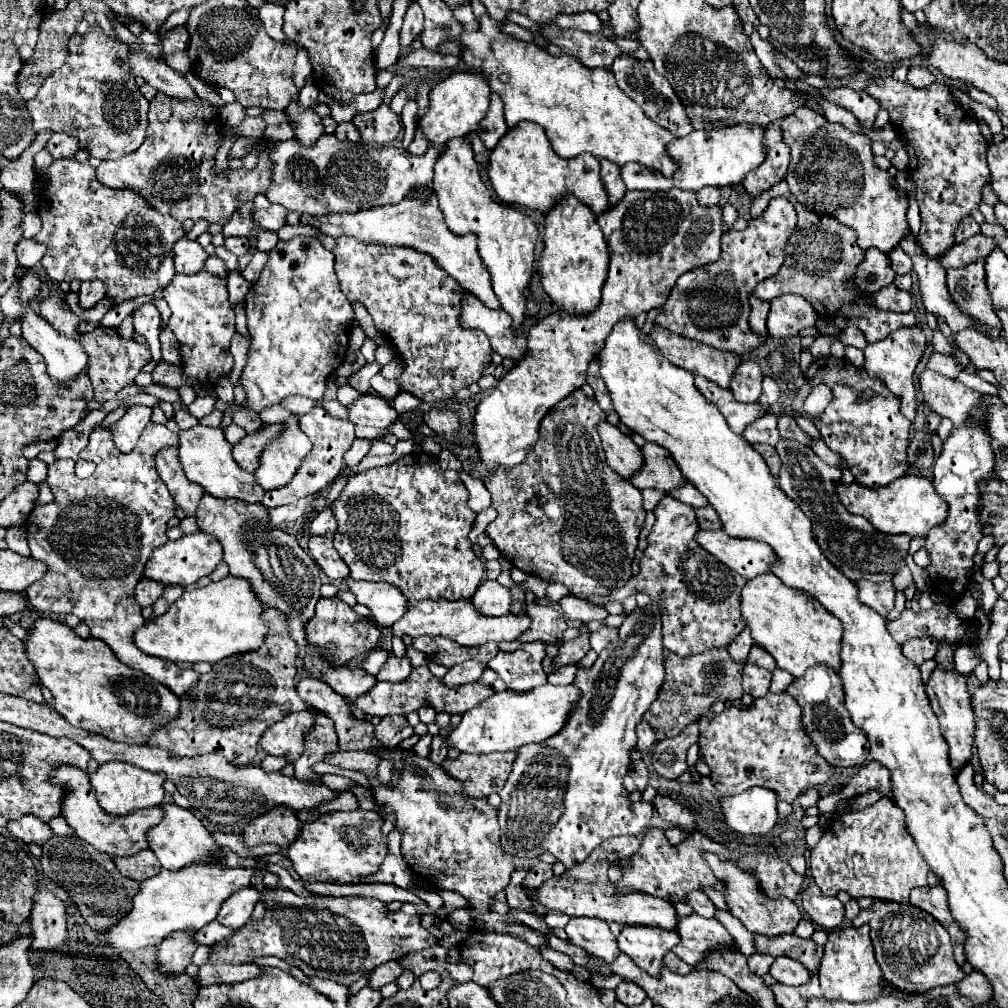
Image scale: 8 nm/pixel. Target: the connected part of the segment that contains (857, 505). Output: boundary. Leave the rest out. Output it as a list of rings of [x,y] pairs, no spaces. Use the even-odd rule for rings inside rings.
[[[906,474],[882,488],[862,488],[862,484],[852,482],[852,484],[842,484],[836,482],[836,494],[840,502],[846,506],[850,514],[864,516],[878,528],[878,532],[886,534],[910,534],[914,536],[926,536],[930,528],[946,520],[948,504],[936,494],[932,482],[924,476],[918,474]]]

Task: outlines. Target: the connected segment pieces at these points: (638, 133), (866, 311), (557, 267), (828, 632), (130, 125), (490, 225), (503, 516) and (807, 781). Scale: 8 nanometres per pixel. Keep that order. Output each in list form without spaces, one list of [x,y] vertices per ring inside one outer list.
[[[488,12],[478,16],[478,30],[462,32],[460,58],[470,68],[480,70],[504,102],[504,116],[508,128],[522,120],[540,124],[554,152],[562,158],[578,154],[592,154],[608,158],[618,166],[626,162],[640,162],[652,170],[672,176],[676,164],[666,154],[666,144],[674,136],[662,126],[654,124],[634,100],[630,100],[616,84],[608,68],[586,68],[570,54],[552,56],[534,42],[524,42],[502,30],[504,22],[490,18]]]
[[[784,180],[774,184],[774,188],[762,192],[762,196],[756,196],[752,200],[750,214],[752,216],[760,216],[766,210],[768,202],[772,198],[776,198],[776,196],[784,196],[784,198],[788,198],[794,204],[798,220],[800,220],[800,230],[790,240],[786,262],[782,264],[780,272],[770,276],[770,278],[766,278],[766,280],[762,280],[754,288],[754,296],[756,298],[760,298],[760,300],[774,300],[776,296],[782,296],[782,294],[800,294],[814,306],[814,310],[826,322],[832,322],[838,328],[858,326],[864,332],[868,342],[878,342],[878,340],[886,338],[888,332],[894,326],[914,326],[916,324],[916,316],[912,312],[908,312],[908,314],[890,314],[890,312],[872,308],[868,296],[858,294],[858,292],[850,292],[850,290],[844,288],[844,282],[854,276],[856,266],[864,258],[864,252],[856,244],[856,232],[846,228],[846,226],[842,226],[842,224],[838,224],[838,222],[834,222],[834,218],[818,216],[816,212],[812,212],[812,210],[804,208],[802,204],[798,204],[794,200],[794,196],[790,194],[790,190],[788,190]]]
[[[568,196],[550,214],[546,214],[544,250],[538,272],[546,294],[558,310],[582,314],[592,312],[592,308],[598,306],[608,272],[608,246],[602,230],[598,228],[596,214],[574,196]]]
[[[764,572],[764,576],[746,582],[742,588],[740,612],[754,642],[768,650],[778,668],[790,672],[794,678],[802,676],[814,664],[826,664],[834,670],[840,668],[840,620],[826,612],[814,596],[798,592],[798,588],[786,588],[786,584],[782,584],[772,572]]]
[[[100,24],[90,26],[86,34],[74,34],[64,66],[48,76],[38,94],[26,102],[34,134],[66,132],[100,160],[118,160],[134,152],[146,138],[148,100],[136,86],[128,56],[130,46],[110,38]]]
[[[466,138],[450,140],[450,144],[446,144],[446,150],[434,166],[432,188],[438,196],[440,210],[444,212],[448,228],[456,236],[464,236],[470,232],[476,234],[478,254],[490,274],[492,288],[502,310],[506,310],[512,320],[526,320],[526,290],[530,288],[534,272],[534,248],[538,240],[536,224],[520,210],[514,210],[492,198],[490,190],[482,182],[472,146]]]
[[[578,388],[578,392],[566,396],[562,404],[556,404],[544,416],[540,438],[520,466],[500,466],[484,480],[484,486],[492,494],[492,506],[498,510],[496,520],[486,526],[486,534],[500,550],[502,558],[526,574],[550,582],[562,582],[574,596],[606,596],[630,580],[638,534],[646,518],[640,490],[624,476],[618,476],[602,456],[596,426],[604,418],[606,414],[596,400],[588,398]]]
[[[768,692],[766,696],[756,698],[750,706],[726,706],[722,714],[714,714],[714,718],[708,724],[708,730],[700,734],[698,746],[704,762],[712,768],[712,782],[716,784],[716,788],[724,796],[734,796],[752,786],[764,786],[774,790],[782,800],[794,802],[802,790],[824,784],[834,774],[834,768],[826,764],[826,760],[814,750],[812,740],[806,736],[802,728],[800,716],[802,710],[798,714],[798,704],[786,692],[784,694]]]

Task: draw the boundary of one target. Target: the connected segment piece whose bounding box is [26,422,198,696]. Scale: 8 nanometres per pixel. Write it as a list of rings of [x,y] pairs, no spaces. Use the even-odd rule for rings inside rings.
[[[150,422],[144,428],[142,450],[124,454],[114,446],[108,428],[98,424],[90,434],[88,446],[80,452],[82,460],[92,460],[96,464],[96,472],[90,478],[80,480],[74,474],[74,460],[56,460],[52,466],[48,466],[48,484],[54,494],[54,500],[50,504],[38,504],[30,512],[26,522],[32,556],[48,564],[48,570],[46,576],[38,580],[38,584],[26,588],[26,594],[28,602],[36,610],[60,616],[76,614],[84,624],[88,624],[92,636],[106,642],[124,664],[142,670],[156,682],[166,684],[172,692],[176,692],[176,696],[182,696],[182,692],[192,688],[192,684],[198,680],[198,674],[194,670],[180,670],[174,662],[158,660],[156,656],[146,656],[132,642],[134,630],[144,624],[142,608],[134,600],[134,588],[142,578],[152,550],[168,542],[166,522],[174,516],[174,498],[170,496],[166,484],[158,478],[158,472],[154,468],[154,454],[170,444],[178,444],[178,434],[170,432],[164,424]]]

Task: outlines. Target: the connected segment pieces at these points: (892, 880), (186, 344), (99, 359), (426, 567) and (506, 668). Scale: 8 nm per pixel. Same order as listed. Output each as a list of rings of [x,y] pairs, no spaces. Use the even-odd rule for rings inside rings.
[[[882,796],[878,802],[874,802],[864,810],[836,812],[824,832],[826,834],[822,834],[820,842],[810,850],[810,870],[812,870],[814,882],[826,896],[836,896],[836,892],[844,890],[852,898],[870,896],[878,900],[906,902],[912,888],[928,884],[926,878],[930,868],[918,854],[918,848],[914,846],[914,840],[904,826],[904,812],[898,808],[892,796]]]
[[[204,270],[196,272],[194,276],[176,274],[162,294],[172,310],[168,328],[180,342],[184,374],[196,378],[204,388],[214,388],[218,384],[218,376],[230,372],[234,366],[234,358],[230,354],[230,338],[236,328],[234,310],[228,304],[226,284]]]
[[[114,328],[102,330],[102,334],[88,334],[82,340],[84,350],[90,356],[90,380],[94,388],[94,396],[98,402],[112,400],[118,390],[122,390],[128,384],[134,384],[136,376],[142,372],[142,368],[151,360],[150,346],[148,344],[138,344],[134,340],[128,340],[128,344],[116,334]]]
[[[426,452],[408,454],[388,466],[368,468],[348,476],[340,496],[332,502],[338,520],[334,548],[344,558],[354,580],[376,580],[396,586],[406,600],[462,600],[472,598],[484,576],[484,562],[474,554],[468,534],[476,512],[468,508],[468,490],[456,472],[442,472]]]
[[[530,642],[522,644],[522,648],[516,652],[498,652],[488,666],[498,674],[500,680],[506,682],[510,690],[524,692],[548,682],[548,674],[542,668],[544,656],[546,644]]]

